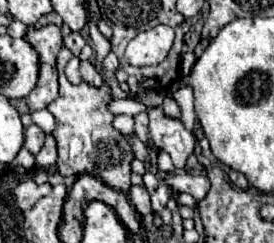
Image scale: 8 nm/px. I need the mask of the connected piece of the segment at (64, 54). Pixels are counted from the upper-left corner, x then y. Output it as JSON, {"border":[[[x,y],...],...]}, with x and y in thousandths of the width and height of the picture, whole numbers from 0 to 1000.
{"border":[[[223,198],[208,230],[208,288],[215,288],[215,395],[193,412],[172,453],[201,477],[208,527],[193,535],[193,568],[208,576],[215,658],[208,700],[223,724],[288,724],[288,716],[332,716],[361,733],[376,757],[405,765],[427,790],[464,798],[478,774],[478,675],[493,658],[493,634],[464,584],[464,560],[427,543],[412,527],[412,469],[398,461],[398,420],[412,412],[398,346],[369,346],[361,362],[296,337],[259,346],[237,313],[237,272],[259,247],[252,198]]]}

